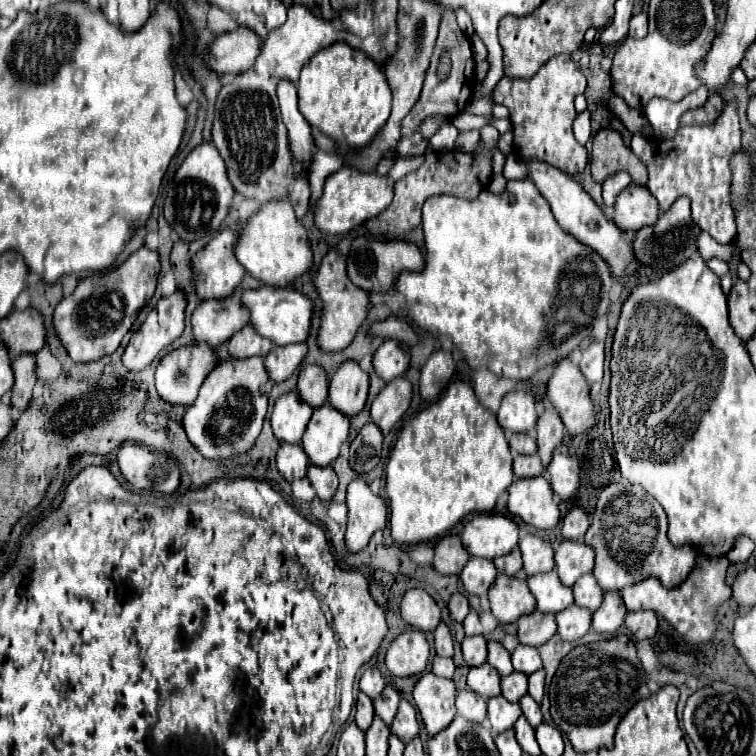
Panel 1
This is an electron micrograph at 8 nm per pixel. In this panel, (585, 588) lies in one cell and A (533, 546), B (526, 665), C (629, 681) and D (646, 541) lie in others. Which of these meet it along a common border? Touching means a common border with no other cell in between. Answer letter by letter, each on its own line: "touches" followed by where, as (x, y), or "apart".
A: apart
B: apart
C: apart
D: touches (598, 583)

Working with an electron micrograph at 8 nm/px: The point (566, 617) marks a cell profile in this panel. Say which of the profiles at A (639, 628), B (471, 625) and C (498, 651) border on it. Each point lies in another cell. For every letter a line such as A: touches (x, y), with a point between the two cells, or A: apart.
A: apart
B: apart
C: apart

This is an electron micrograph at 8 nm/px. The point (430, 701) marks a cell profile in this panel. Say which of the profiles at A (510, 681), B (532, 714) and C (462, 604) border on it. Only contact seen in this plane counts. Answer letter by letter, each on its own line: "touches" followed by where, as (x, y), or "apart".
A: apart
B: apart
C: apart

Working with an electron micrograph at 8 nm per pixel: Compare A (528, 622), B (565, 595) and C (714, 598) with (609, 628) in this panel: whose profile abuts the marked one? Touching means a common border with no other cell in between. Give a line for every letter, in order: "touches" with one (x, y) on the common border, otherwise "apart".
A: apart
B: apart
C: touches (623, 601)

